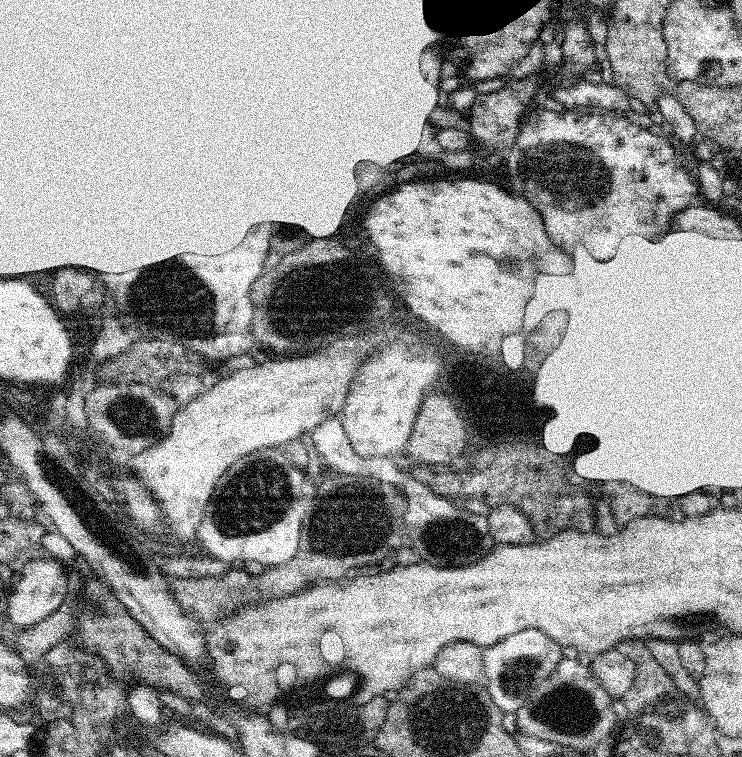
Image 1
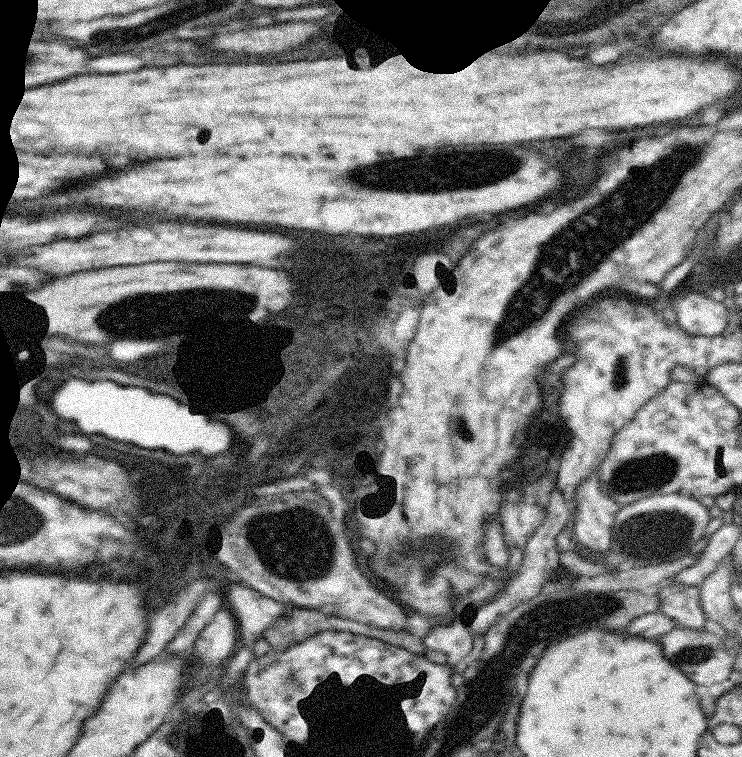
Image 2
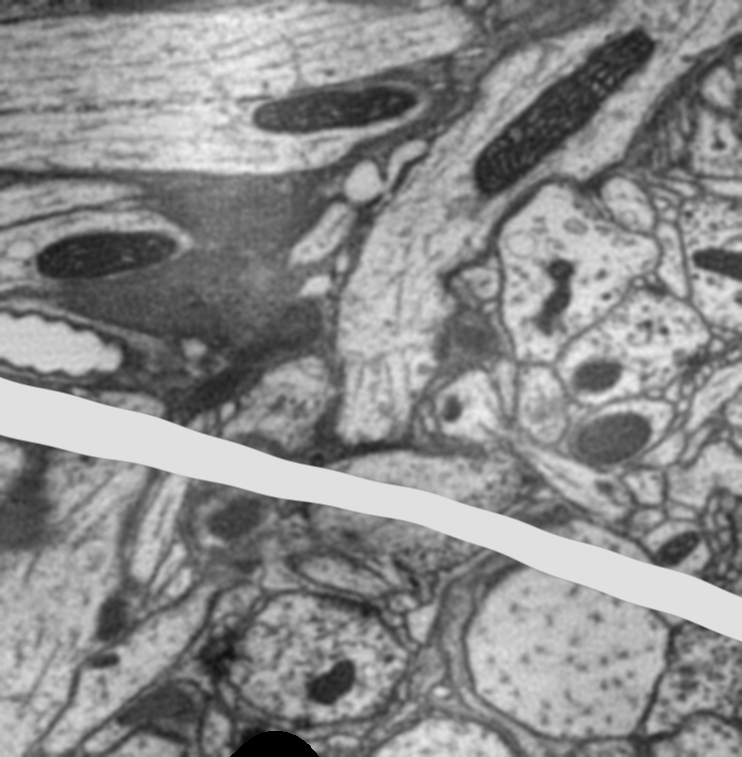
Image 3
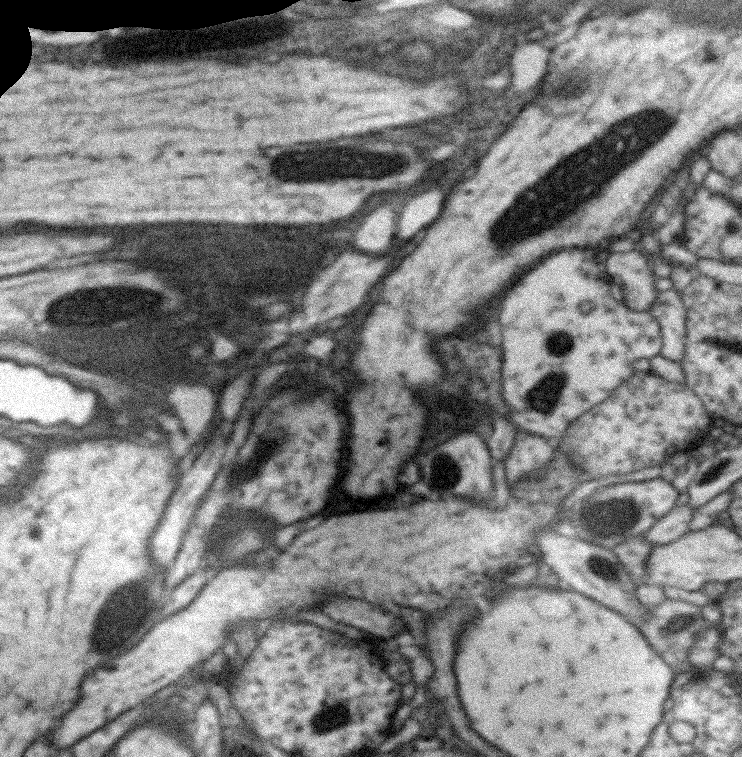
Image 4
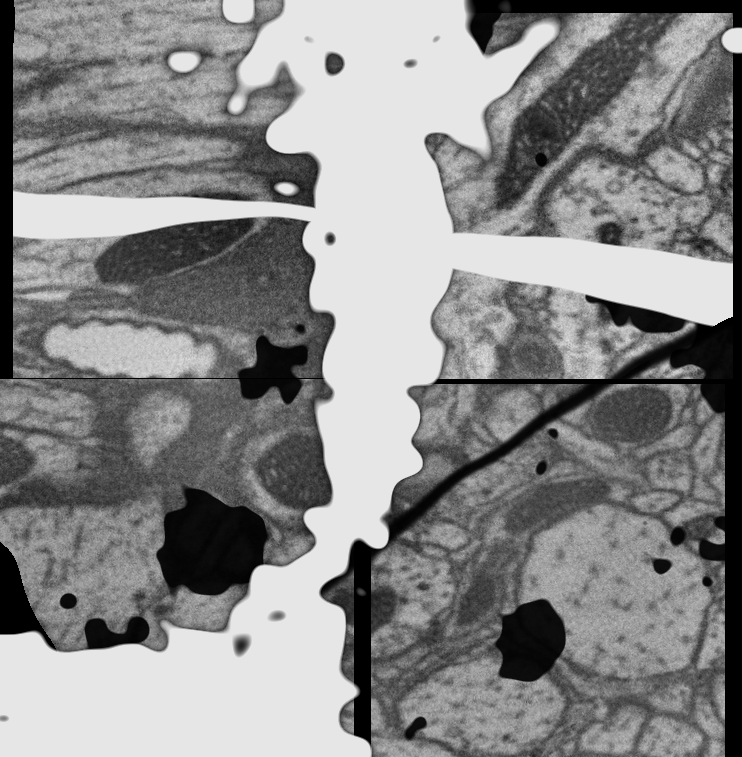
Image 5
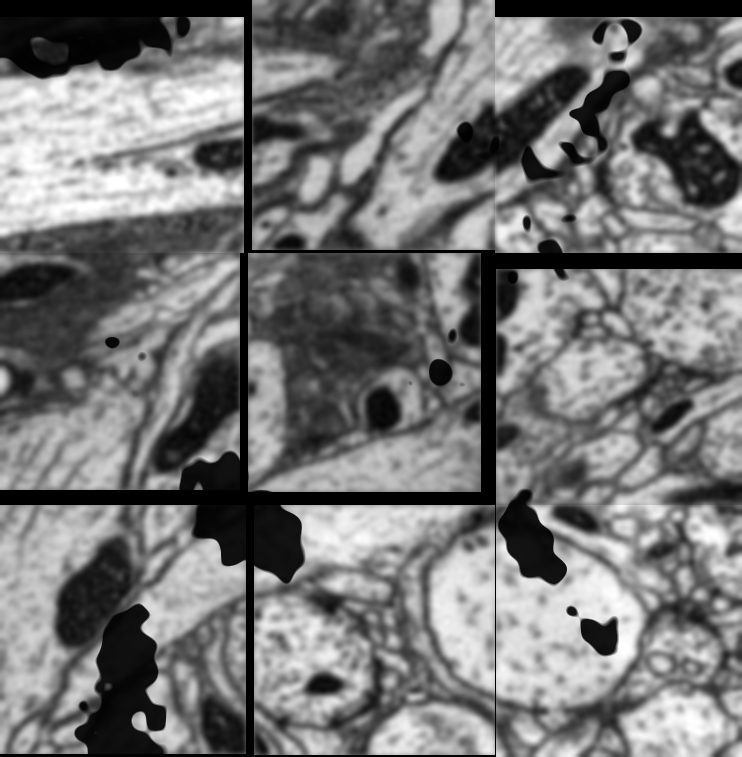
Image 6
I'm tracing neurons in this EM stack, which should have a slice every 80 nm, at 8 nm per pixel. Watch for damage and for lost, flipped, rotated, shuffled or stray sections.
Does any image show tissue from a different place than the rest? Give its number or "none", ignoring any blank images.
1

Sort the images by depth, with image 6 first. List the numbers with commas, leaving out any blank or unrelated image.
6, 4, 3, 5, 2

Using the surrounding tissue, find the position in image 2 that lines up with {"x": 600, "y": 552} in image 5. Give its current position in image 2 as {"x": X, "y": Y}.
{"x": 602, "y": 670}

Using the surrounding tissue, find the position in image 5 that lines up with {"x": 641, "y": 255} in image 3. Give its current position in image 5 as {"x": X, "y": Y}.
{"x": 686, "y": 212}

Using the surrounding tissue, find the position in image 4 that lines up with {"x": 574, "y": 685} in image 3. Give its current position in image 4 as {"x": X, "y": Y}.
{"x": 570, "y": 725}

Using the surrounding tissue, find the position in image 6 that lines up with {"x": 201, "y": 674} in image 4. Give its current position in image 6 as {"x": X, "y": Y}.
{"x": 176, "y": 650}

